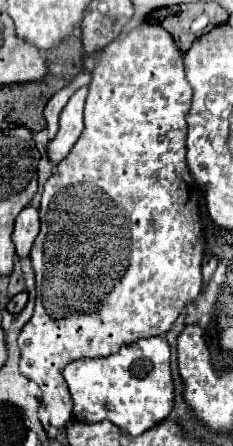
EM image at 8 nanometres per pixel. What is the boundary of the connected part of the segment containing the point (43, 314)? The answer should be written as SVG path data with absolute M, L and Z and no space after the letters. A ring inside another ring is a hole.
M140 25L124 37L114 39L102 53L100 63L96 65L90 81L90 93L84 107L84 131L80 139L74 143L70 153L56 165L52 177L46 181L42 191L42 205L40 205L40 233L34 241L30 261L36 273L36 309L32 319L22 327L18 335L20 347L20 373L28 379L34 379L42 391L42 405L50 415L50 425L66 427L72 419L72 401L66 389L62 367L74 359L82 357L108 357L120 351L122 345L130 345L142 337L164 335L182 309L192 303L202 291L202 257L204 257L204 241L202 241L202 227L198 215L198 187L192 175L188 173L186 163L186 115L192 101L192 87L184 75L182 53L176 49L172 35L166 33L160 25Z

